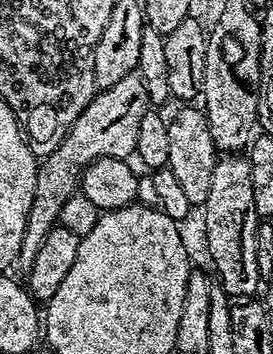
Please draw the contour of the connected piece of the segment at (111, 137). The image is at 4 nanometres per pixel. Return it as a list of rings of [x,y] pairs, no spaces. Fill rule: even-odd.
[[[136,70],[116,82],[115,86],[98,91],[93,101],[83,110],[83,114],[75,118],[71,130],[63,138],[61,145],[52,154],[44,157],[37,169],[35,198],[27,214],[27,230],[23,230],[23,246],[19,257],[22,265],[28,266],[31,262],[35,262],[35,254],[39,254],[43,238],[47,238],[51,229],[58,227],[59,210],[63,210],[70,195],[65,189],[65,180],[80,181],[85,168],[104,156],[129,160],[137,151],[139,122],[143,122],[143,114],[150,111],[150,108],[147,88]]]

